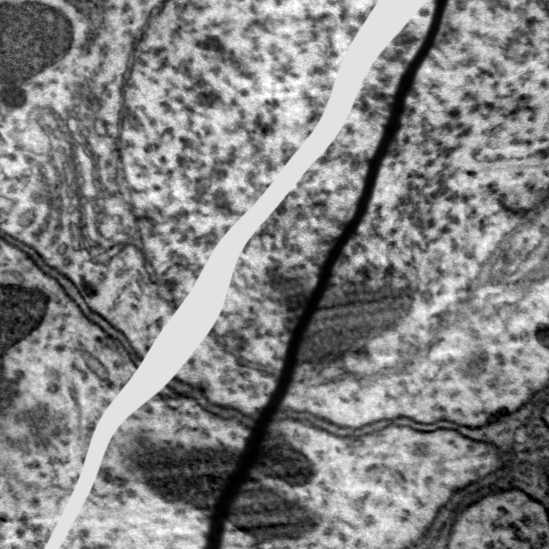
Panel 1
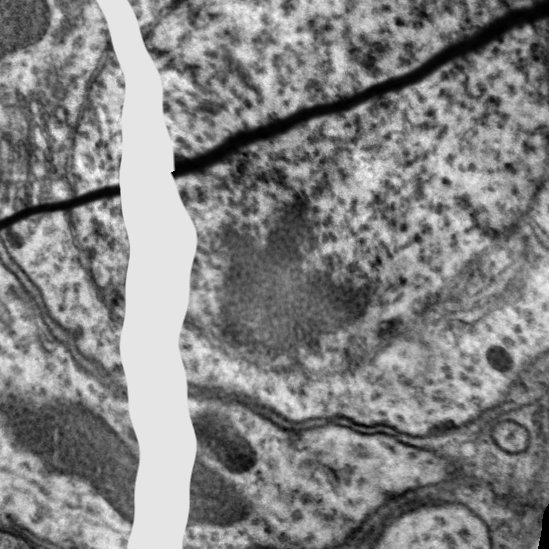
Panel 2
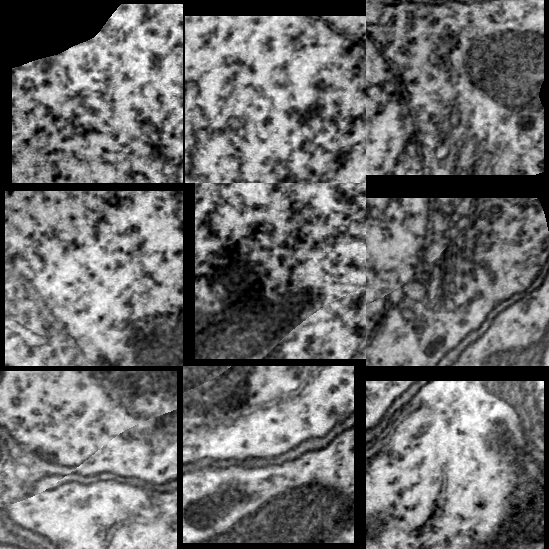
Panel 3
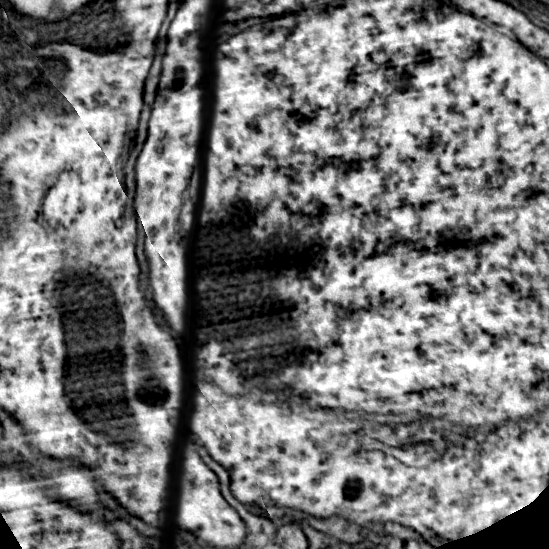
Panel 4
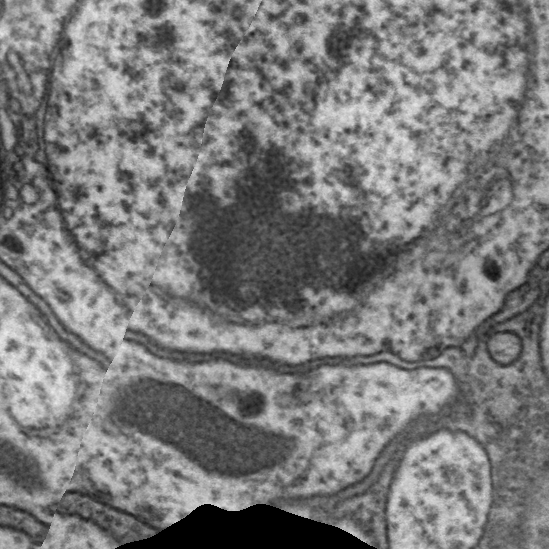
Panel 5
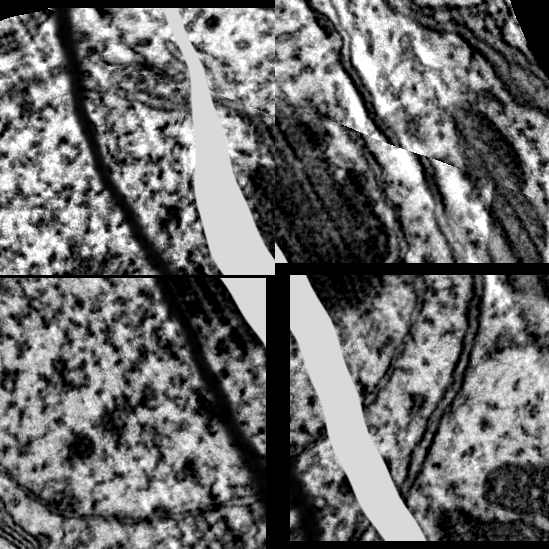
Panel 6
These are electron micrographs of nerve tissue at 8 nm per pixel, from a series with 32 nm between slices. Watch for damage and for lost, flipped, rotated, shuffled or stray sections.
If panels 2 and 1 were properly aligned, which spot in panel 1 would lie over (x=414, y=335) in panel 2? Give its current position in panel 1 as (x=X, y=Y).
(x=464, y=325)

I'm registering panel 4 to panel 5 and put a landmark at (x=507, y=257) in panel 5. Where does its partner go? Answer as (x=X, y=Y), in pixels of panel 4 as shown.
(x=371, y=496)

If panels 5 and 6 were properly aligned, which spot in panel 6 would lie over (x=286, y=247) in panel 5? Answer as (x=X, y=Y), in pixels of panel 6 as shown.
(x=304, y=212)

